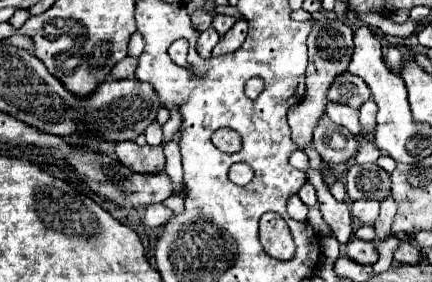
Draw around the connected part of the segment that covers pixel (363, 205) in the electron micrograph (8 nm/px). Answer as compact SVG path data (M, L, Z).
M358 200L352 204L352 216L362 224L374 224L380 210L380 202L374 200Z

